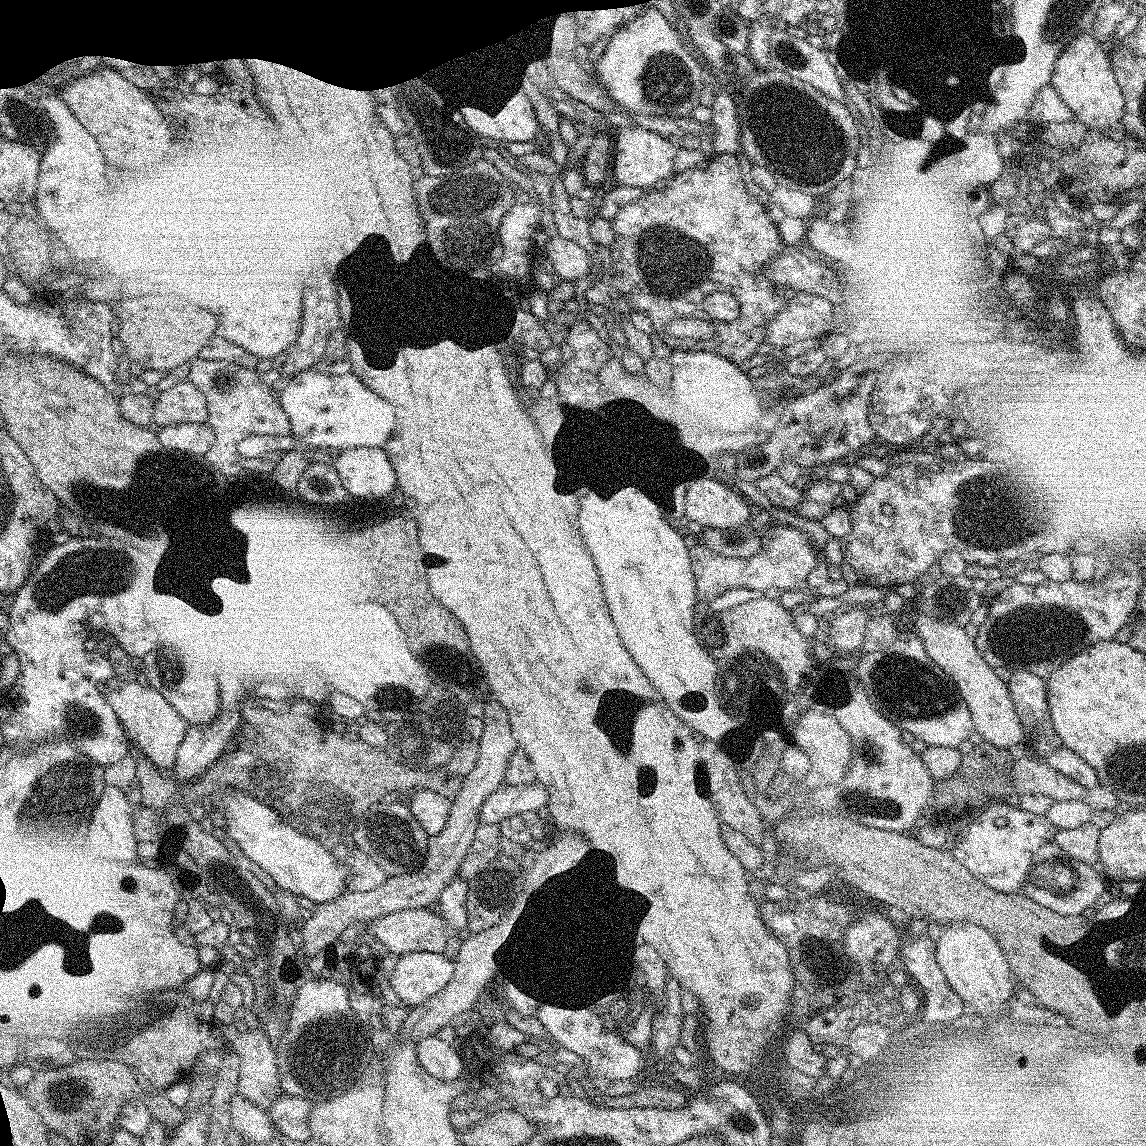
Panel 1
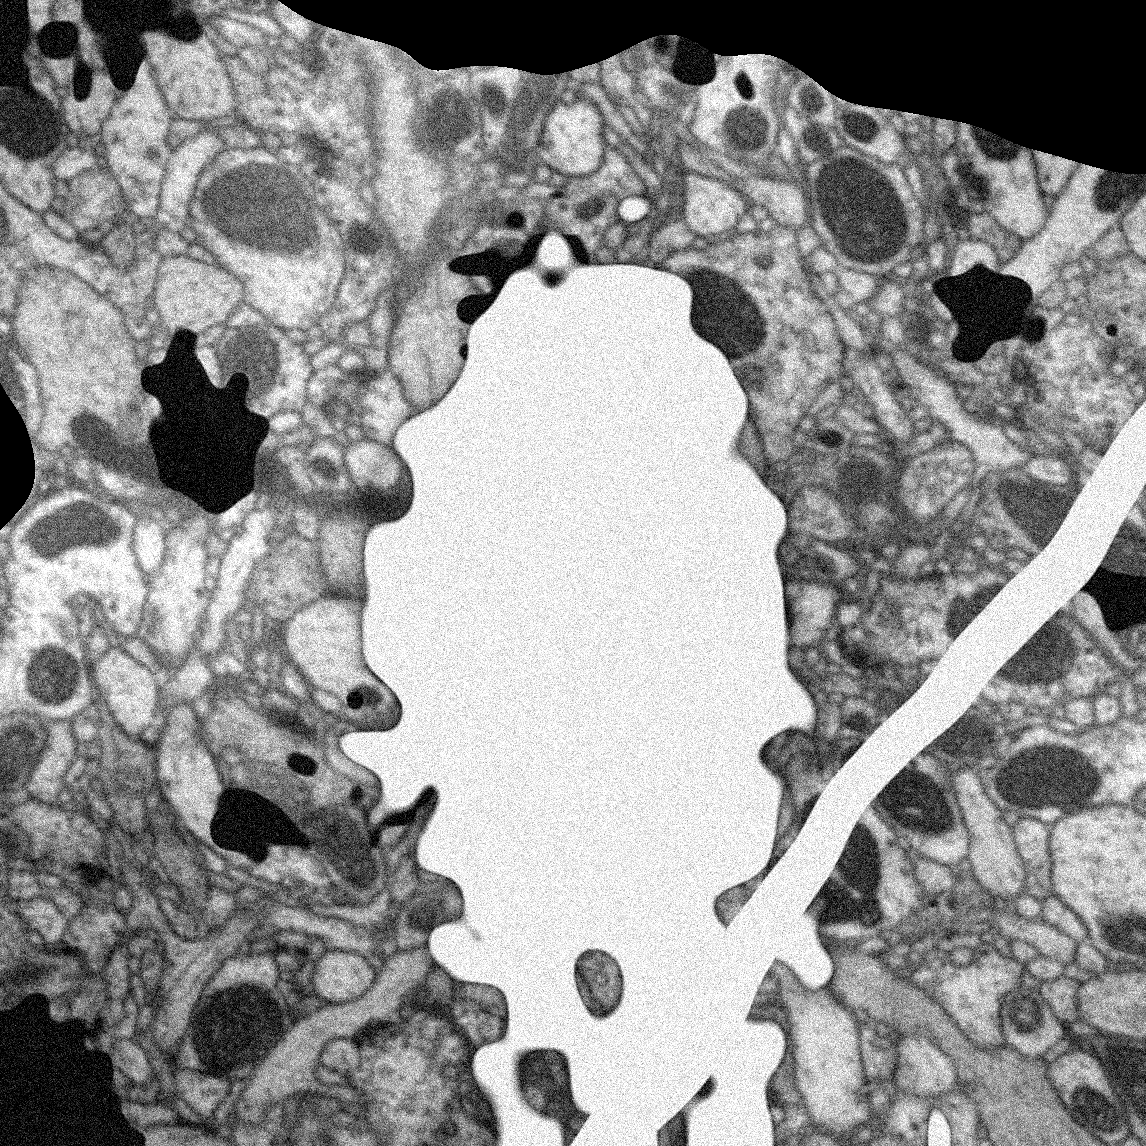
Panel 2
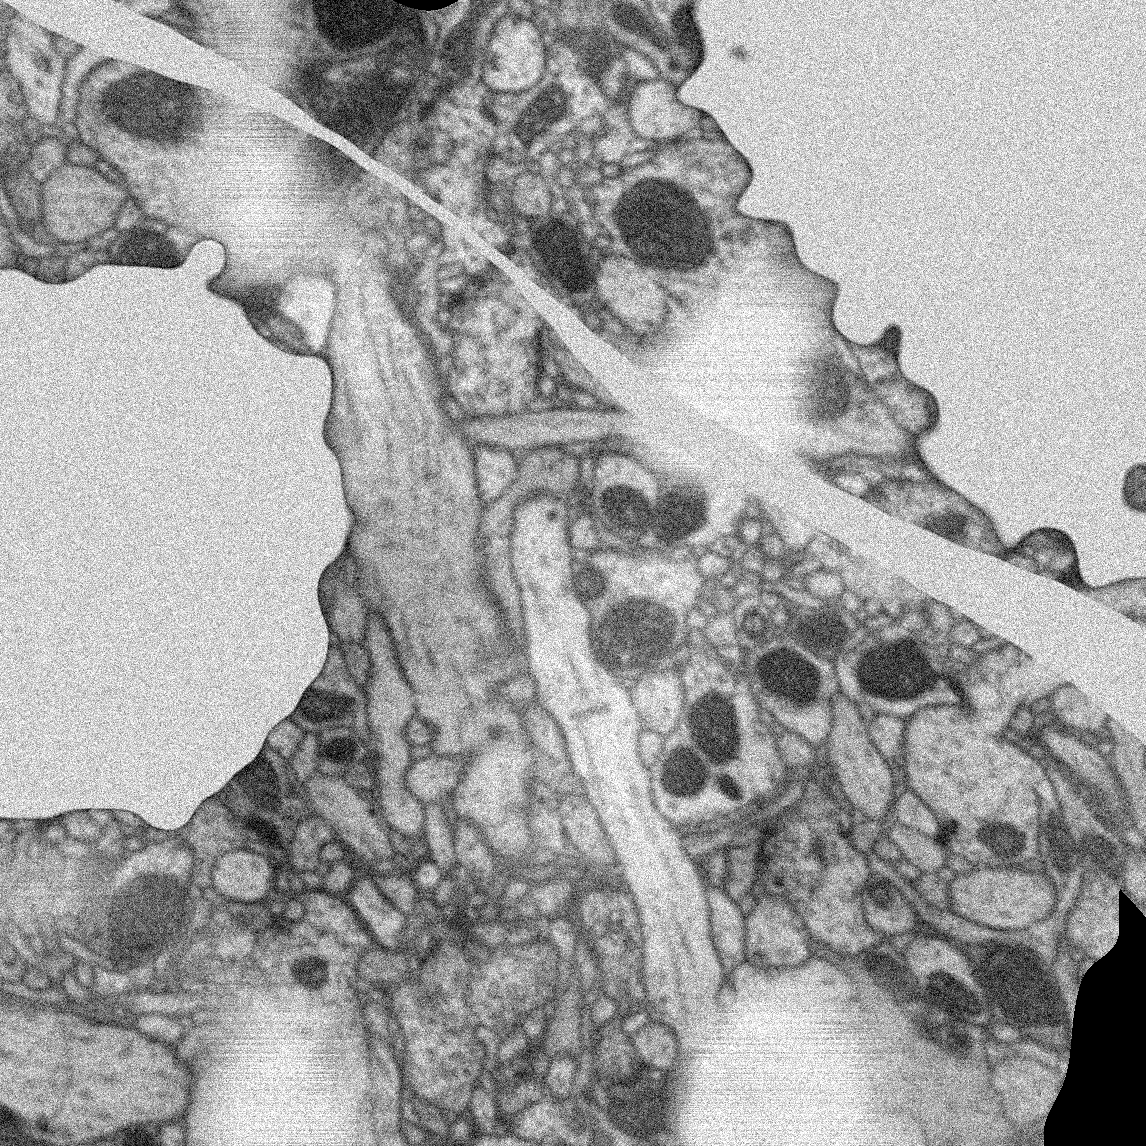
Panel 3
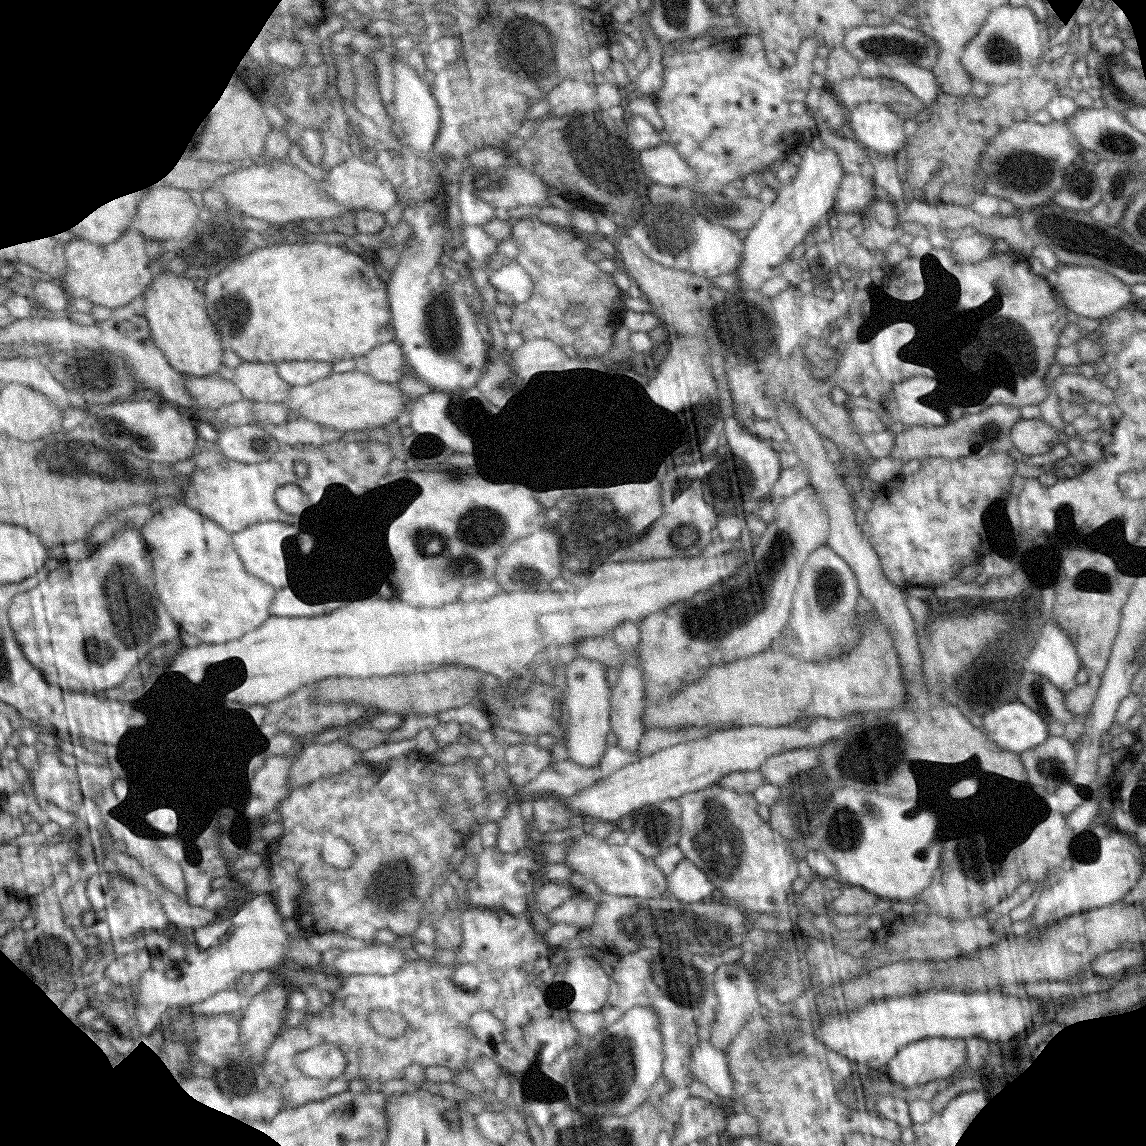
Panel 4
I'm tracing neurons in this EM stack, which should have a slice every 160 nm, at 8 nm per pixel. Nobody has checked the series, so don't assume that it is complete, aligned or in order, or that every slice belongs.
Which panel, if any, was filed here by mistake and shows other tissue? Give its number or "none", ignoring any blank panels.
none

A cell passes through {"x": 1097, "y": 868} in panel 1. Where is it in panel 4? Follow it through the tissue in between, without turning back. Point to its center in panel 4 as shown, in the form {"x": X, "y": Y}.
{"x": 212, "y": 394}

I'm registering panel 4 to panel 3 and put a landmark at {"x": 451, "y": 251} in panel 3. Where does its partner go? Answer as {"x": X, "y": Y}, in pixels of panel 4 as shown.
{"x": 1033, "y": 520}

